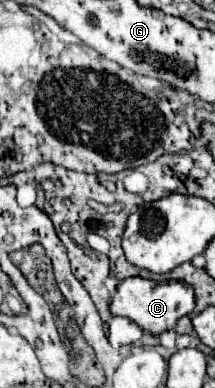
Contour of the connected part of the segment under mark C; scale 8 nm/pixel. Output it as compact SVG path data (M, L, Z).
M125 278L113 296L111 302L111 314L113 316L123 316L135 322L141 330L147 330L151 334L161 334L165 330L173 330L177 320L185 314L191 314L195 308L195 292L193 288L181 284L181 282L153 282L145 278Z

